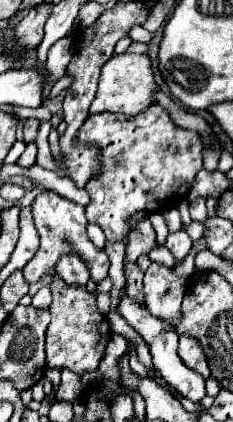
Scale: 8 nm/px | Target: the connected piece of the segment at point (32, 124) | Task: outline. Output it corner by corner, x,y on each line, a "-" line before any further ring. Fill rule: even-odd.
35,118
25,119
24,140
26,143
31,143
35,141
39,126
40,122
37,119

